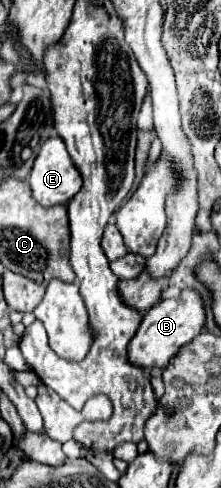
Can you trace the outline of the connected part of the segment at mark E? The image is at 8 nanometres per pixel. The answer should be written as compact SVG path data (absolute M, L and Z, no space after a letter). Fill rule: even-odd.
M52 136L40 148L30 174L34 200L44 208L66 204L80 190L80 186L80 172L72 164L64 140L60 136Z

